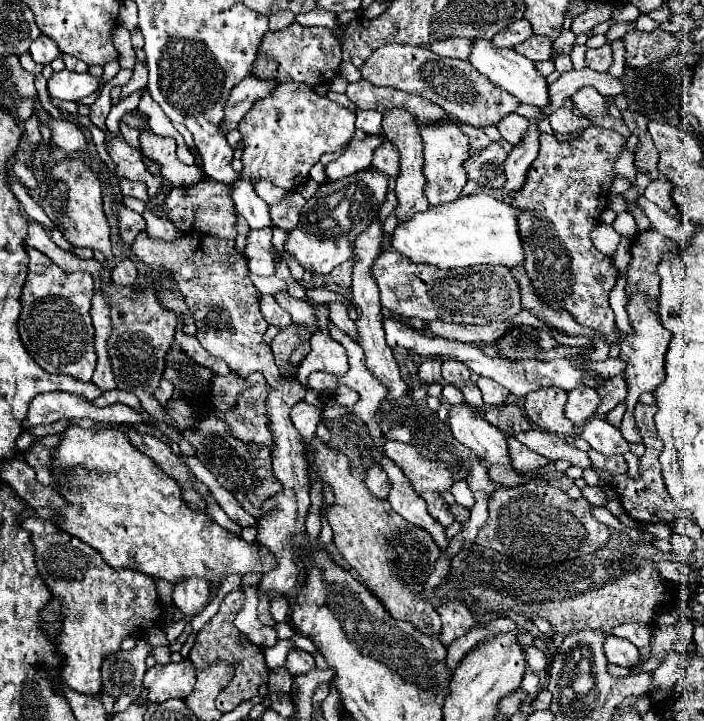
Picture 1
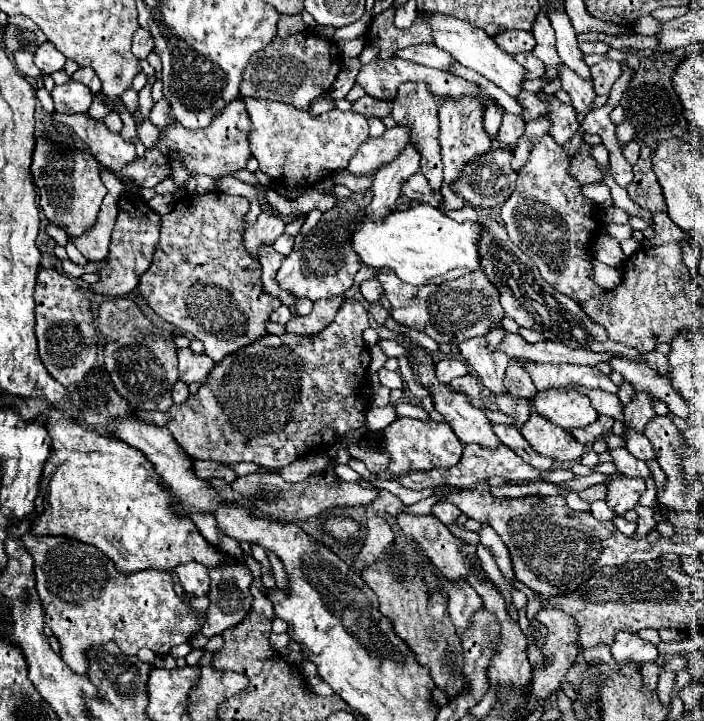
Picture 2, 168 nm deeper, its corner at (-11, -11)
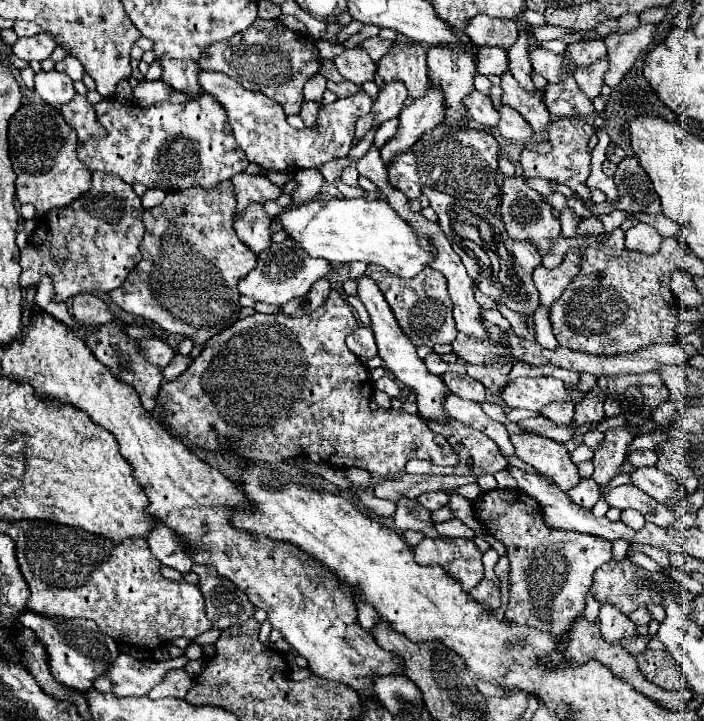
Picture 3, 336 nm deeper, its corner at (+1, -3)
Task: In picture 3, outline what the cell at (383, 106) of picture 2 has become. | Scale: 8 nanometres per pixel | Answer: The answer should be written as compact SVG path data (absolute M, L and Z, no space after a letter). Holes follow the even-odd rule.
M328 81L326 87L328 87L330 91L334 91L338 97L348 97L348 95L354 95L356 91L360 91L360 87L354 85L354 83L350 83L350 81L340 81L340 83Z

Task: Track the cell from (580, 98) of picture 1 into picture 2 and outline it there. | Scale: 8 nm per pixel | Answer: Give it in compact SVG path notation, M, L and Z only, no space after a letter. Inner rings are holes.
M560 65L558 67L558 77L562 79L562 89L568 91L568 95L572 97L572 107L576 109L578 113L578 119L582 121L594 107L594 97L596 93L592 91L592 83L580 79L570 67L566 65Z

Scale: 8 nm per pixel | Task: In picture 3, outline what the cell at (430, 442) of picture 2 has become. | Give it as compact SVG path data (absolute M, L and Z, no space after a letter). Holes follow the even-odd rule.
M334 289L316 311L302 317L290 317L282 311L272 315L254 313L232 323L220 335L214 335L178 379L164 381L152 415L156 419L164 419L164 425L172 433L182 435L190 443L208 451L220 451L218 437L238 437L240 443L232 449L236 455L256 461L260 459L270 465L318 453L320 459L334 469L360 467L370 471L374 479L388 479L404 473L404 465L410 459L430 459L436 465L454 467L454 463L458 463L456 451L452 451L452 445L442 435L434 435L420 415L410 415L404 409L370 409L374 393L372 379L368 369L344 343L344 339L356 329L358 321L352 309Z

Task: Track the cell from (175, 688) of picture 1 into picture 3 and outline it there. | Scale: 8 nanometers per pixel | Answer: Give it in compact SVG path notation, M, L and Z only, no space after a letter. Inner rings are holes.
M120 653L112 667L108 667L108 675L100 675L96 679L94 689L100 693L116 693L118 697L130 695L148 695L154 685L158 685L168 669L180 669L180 657L164 663L136 659L132 655Z

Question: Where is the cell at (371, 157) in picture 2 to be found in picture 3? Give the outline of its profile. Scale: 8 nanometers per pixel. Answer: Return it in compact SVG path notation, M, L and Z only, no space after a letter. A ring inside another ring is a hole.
M398 81L382 83L372 111L368 115L360 117L358 123L356 123L356 139L354 139L354 143L358 143L358 139L362 139L366 135L366 131L372 129L376 123L382 123L382 121L388 121L392 117L398 117L406 97L408 97L408 91Z

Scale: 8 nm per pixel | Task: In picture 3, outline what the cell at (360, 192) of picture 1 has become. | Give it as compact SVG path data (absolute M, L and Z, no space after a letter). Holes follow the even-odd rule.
M284 241L284 243L272 243L266 251L262 251L256 259L256 267L252 269L252 273L248 273L244 279L240 279L238 283L238 291L240 295L252 297L258 303L268 303L268 305L284 305L296 297L304 297L312 283L316 283L318 279L326 277L332 271L332 265L324 259L312 259L304 249L300 249L298 245L294 245L292 241Z

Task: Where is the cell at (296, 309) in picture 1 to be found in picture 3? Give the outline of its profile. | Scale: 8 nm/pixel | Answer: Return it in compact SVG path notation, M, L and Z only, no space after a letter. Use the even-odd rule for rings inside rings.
M252 203L244 211L234 215L234 229L242 243L246 243L254 253L260 253L270 247L270 221L264 205Z

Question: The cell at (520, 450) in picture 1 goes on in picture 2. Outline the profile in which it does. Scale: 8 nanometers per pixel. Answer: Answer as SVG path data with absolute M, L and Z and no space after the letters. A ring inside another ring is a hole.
M466 445L460 465L454 465L450 469L436 469L436 471L412 471L410 475L402 475L396 481L406 487L406 489L414 489L414 491L422 491L428 489L430 485L440 485L440 483L450 483L456 487L470 487L472 483L480 481L480 479L490 479L492 475L500 475L504 477L508 483L516 483L516 481L536 481L542 479L542 473L536 471L536 467L528 467L528 463L524 463L524 459L520 459L512 449L500 445L498 449L490 451L484 449L480 445Z

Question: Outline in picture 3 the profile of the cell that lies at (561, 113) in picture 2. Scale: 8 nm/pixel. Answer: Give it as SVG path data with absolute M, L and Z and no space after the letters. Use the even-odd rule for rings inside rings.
M508 71L502 75L500 87L502 87L500 101L514 107L528 121L528 125L532 125L532 129L536 133L544 133L546 127L550 125L550 113L542 103L542 97L540 97L542 93L540 91L528 93L528 91L520 89L516 79L512 79L512 75Z

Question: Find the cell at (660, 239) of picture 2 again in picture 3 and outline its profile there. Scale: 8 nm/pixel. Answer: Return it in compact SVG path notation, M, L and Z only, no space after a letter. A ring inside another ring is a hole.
M638 223L636 227L626 231L626 249L628 251L648 255L648 253L660 251L660 243L662 243L662 237L658 235L658 231L652 225Z

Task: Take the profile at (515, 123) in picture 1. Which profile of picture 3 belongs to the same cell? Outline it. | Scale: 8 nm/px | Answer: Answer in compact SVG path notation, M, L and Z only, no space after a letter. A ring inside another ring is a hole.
M474 89L472 95L468 95L468 99L464 99L464 107L468 107L468 115L474 121L478 121L482 125L488 125L488 127L496 127L498 125L500 115L498 115L498 111L492 105L488 95L484 95L484 93Z

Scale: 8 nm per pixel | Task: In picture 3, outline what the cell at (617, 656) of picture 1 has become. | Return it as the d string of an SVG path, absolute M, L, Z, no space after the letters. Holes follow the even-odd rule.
M604 603L600 607L600 625L602 637L610 643L618 643L622 637L636 635L636 625L612 603Z

